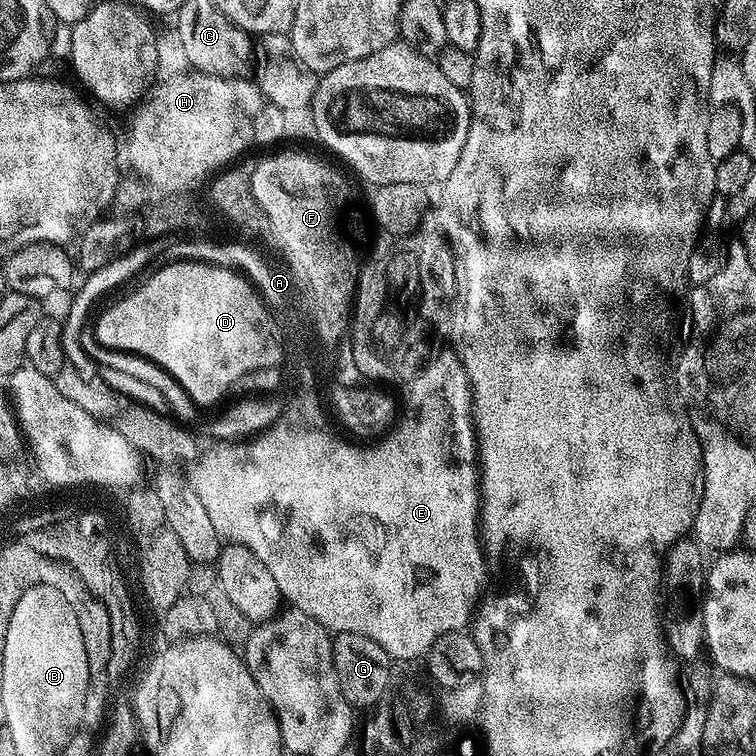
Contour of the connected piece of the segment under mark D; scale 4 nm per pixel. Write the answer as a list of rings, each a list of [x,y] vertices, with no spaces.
[[[187,259],[175,264],[165,264],[157,267],[157,269],[157,272],[145,284],[138,285],[129,296],[114,301],[97,320],[94,320],[96,340],[102,347],[112,348],[114,351],[132,352],[134,355],[144,356],[146,359],[152,360],[158,367],[162,367],[169,372],[185,388],[193,402],[199,406],[212,404],[215,400],[222,398],[225,399],[229,395],[228,380],[238,379],[239,371],[247,368],[257,368],[256,364],[272,361],[274,346],[270,342],[270,330],[264,324],[264,311],[261,310],[260,304],[256,304],[256,295],[253,292],[248,292],[249,288],[245,284],[240,284],[239,278],[228,276],[228,272],[223,272],[223,270],[192,268],[190,267],[190,261]]]

